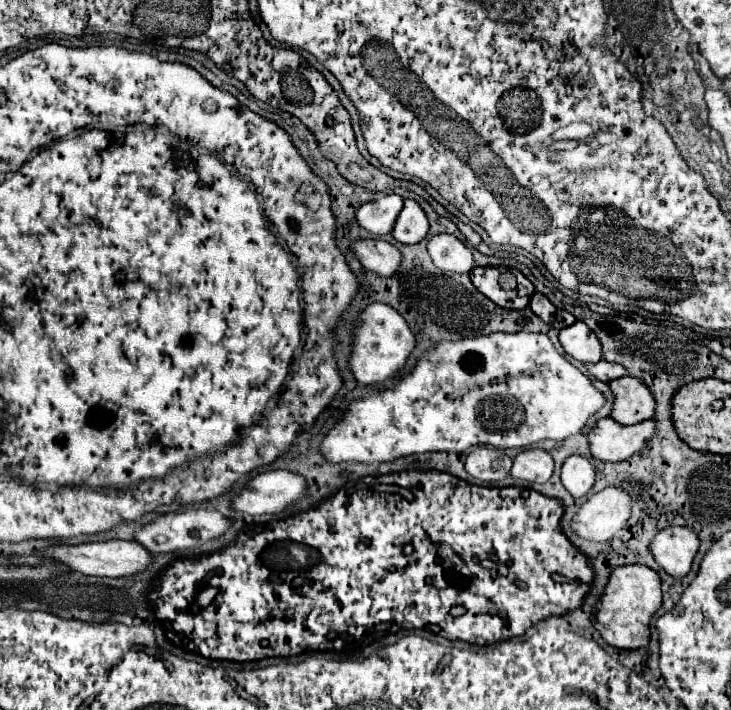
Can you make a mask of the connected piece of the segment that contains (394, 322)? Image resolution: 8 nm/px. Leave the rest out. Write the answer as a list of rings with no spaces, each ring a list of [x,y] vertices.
[[[370,304],[360,314],[360,320],[356,324],[356,342],[352,346],[350,368],[356,380],[364,386],[384,384],[406,366],[406,360],[414,348],[416,348],[416,338],[410,326],[394,308],[386,304]]]

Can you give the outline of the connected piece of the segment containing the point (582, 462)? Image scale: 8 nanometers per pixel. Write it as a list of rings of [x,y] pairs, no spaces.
[[[570,456],[566,458],[564,466],[562,466],[562,484],[564,488],[574,496],[574,498],[580,498],[580,496],[586,496],[594,482],[596,482],[596,470],[594,466],[590,464],[588,458],[584,456]]]

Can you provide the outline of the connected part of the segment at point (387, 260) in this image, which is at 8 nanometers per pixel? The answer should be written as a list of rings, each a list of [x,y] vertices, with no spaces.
[[[358,240],[352,250],[360,258],[362,266],[380,274],[380,276],[394,276],[402,264],[402,252],[384,240]]]

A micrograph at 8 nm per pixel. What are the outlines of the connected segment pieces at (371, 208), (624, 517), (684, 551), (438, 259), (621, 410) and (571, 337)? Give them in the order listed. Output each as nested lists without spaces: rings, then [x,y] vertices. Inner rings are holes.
[[[388,194],[384,198],[362,204],[356,212],[356,220],[362,228],[366,228],[368,232],[376,236],[390,234],[394,230],[398,214],[402,212],[402,206],[404,206],[402,196]]]
[[[604,488],[588,498],[588,502],[572,518],[572,530],[594,542],[612,540],[630,520],[632,496],[622,488]]]
[[[668,526],[660,530],[650,544],[650,552],[658,564],[674,578],[682,578],[690,572],[698,548],[700,538],[688,526]]]
[[[438,234],[428,242],[428,252],[434,264],[444,272],[468,274],[474,270],[474,256],[470,248],[466,248],[452,234]]]
[[[622,376],[612,380],[610,388],[616,396],[610,418],[618,420],[620,424],[638,424],[654,418],[656,398],[644,384],[644,380],[634,376]]]
[[[578,320],[572,326],[560,330],[558,338],[564,350],[576,360],[580,362],[600,362],[602,360],[602,344],[598,336],[584,322]]]

